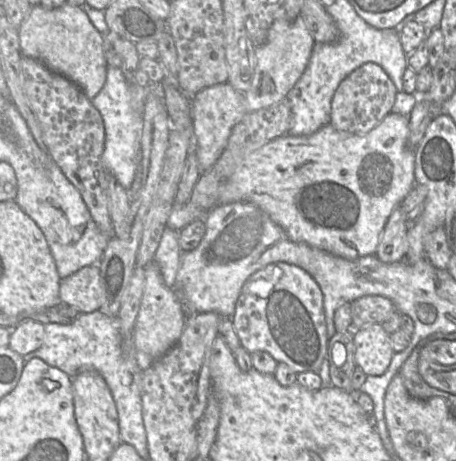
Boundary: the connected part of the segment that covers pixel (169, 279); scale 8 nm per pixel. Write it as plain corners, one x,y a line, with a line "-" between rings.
166,227
154,256
154,263
158,266
165,285
173,289
182,255
178,236
179,231

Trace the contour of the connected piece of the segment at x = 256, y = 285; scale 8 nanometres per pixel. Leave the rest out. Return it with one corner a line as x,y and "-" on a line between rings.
277,262
252,274
242,287
230,319
241,346
249,353
268,352
297,374
318,372
327,356
329,338
323,294
313,277
298,266

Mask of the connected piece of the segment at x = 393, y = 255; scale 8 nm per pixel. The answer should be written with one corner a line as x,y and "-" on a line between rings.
401,206
392,211
380,236
375,256
384,263
396,263
405,259
408,250
407,222

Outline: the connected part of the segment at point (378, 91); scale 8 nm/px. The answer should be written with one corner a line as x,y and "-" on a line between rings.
367,62
353,70
337,87
331,101
330,124
341,133
366,134
391,112
397,92
383,68

